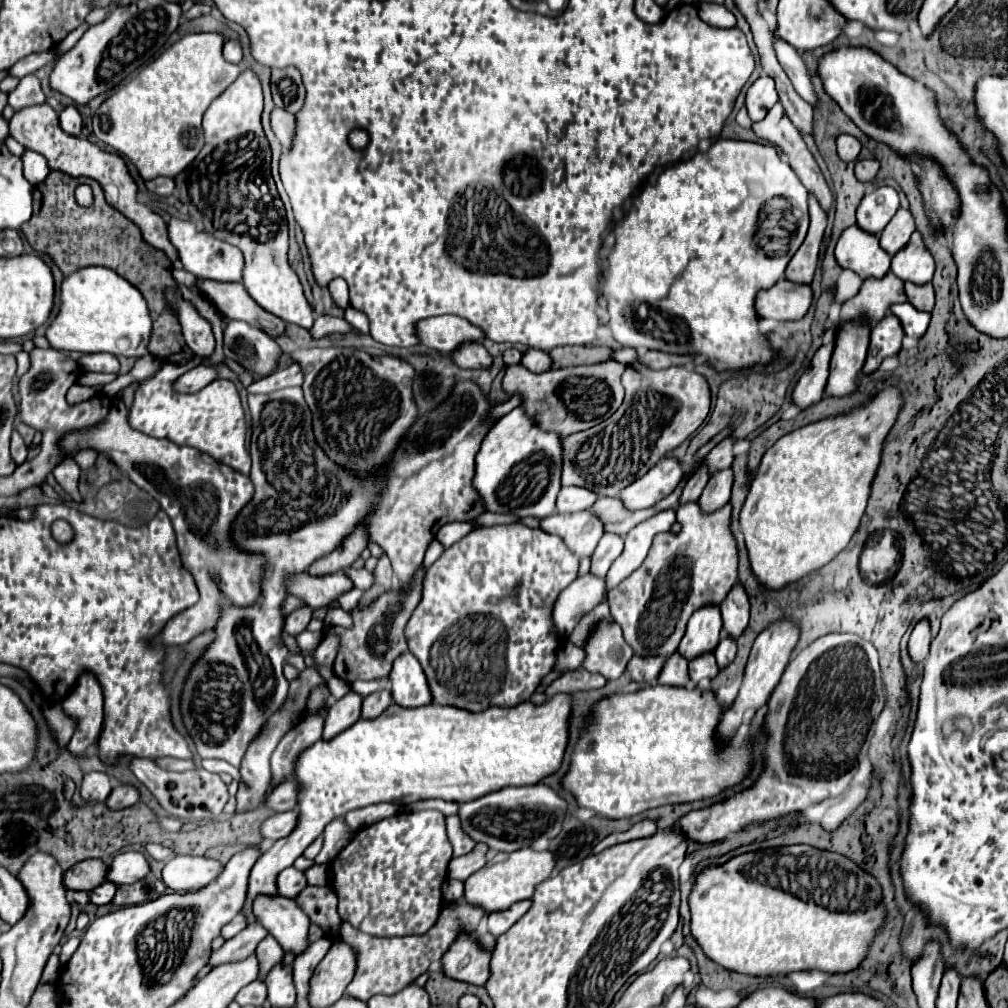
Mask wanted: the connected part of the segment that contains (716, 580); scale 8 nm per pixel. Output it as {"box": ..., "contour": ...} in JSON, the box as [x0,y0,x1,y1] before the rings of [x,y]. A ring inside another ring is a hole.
{"box":[609,500,739,658],"contour":[[[697,500],[681,504],[677,508],[677,522],[683,526],[681,532],[677,536],[671,532],[657,534],[645,562],[609,592],[611,614],[635,654],[663,658],[673,654],[691,614],[707,604],[721,604],[733,588],[737,582],[739,550],[731,532],[731,512],[731,502],[715,512],[703,512]]]}

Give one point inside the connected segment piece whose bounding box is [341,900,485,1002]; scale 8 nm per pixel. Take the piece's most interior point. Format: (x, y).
(386, 965)

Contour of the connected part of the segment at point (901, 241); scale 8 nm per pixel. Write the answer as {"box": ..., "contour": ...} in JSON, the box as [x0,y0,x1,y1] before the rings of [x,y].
{"box":[881,208,915,256],"contour":[[[899,208],[893,220],[881,232],[881,248],[893,256],[909,242],[913,232],[915,232],[915,222],[913,222],[911,212]]]}

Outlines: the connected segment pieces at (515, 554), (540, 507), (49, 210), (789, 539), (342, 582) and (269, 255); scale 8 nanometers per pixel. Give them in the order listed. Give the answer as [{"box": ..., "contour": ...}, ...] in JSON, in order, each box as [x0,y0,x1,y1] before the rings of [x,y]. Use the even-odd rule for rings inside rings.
[{"box":[405,524,581,712],"contour":[[[497,524],[497,526],[489,526],[489,528],[479,528],[475,532],[471,532],[469,536],[465,536],[463,540],[459,540],[457,544],[453,544],[449,550],[445,550],[437,562],[425,572],[425,582],[423,582],[423,590],[421,590],[421,602],[417,604],[417,608],[413,610],[413,616],[409,618],[407,626],[405,626],[405,638],[409,644],[409,650],[413,652],[413,656],[419,660],[419,664],[425,670],[427,682],[429,682],[429,690],[433,694],[433,704],[439,706],[455,706],[455,708],[463,708],[469,712],[481,712],[489,706],[517,706],[523,700],[529,700],[531,694],[539,688],[541,680],[553,670],[555,660],[557,660],[557,650],[561,648],[561,636],[557,634],[553,620],[551,620],[551,612],[553,612],[553,602],[557,600],[559,592],[565,590],[579,572],[579,562],[581,558],[577,558],[577,554],[573,554],[569,548],[565,548],[565,544],[561,542],[561,538],[553,536],[553,534],[545,534],[545,530],[541,528],[529,528],[525,524]]]},{"box":[475,408,561,516],"contour":[[[515,408],[497,420],[493,430],[485,436],[477,454],[475,488],[481,494],[489,512],[513,512],[519,516],[549,516],[555,512],[555,500],[561,490],[561,434],[541,430],[527,414],[525,408]]]},{"box":[21,170,191,362],"contour":[[[53,170],[45,182],[35,186],[33,192],[33,218],[21,226],[27,242],[33,250],[43,252],[51,256],[55,266],[67,276],[79,268],[85,266],[107,266],[115,270],[119,276],[123,276],[127,282],[137,286],[137,290],[143,294],[149,306],[149,316],[153,318],[153,334],[149,338],[149,352],[159,358],[161,362],[175,362],[175,360],[189,360],[191,354],[187,354],[187,346],[181,334],[181,326],[175,314],[165,304],[163,290],[167,286],[177,288],[173,274],[171,274],[171,262],[167,256],[155,248],[151,248],[143,238],[139,228],[127,220],[123,214],[119,214],[115,208],[111,208],[105,198],[101,186],[91,178],[73,178],[65,172]],[[79,184],[89,184],[93,190],[93,204],[91,206],[79,206],[75,200],[75,188]]]},{"box":[739,388,903,590],"contour":[[[883,388],[867,404],[797,428],[767,450],[739,518],[753,574],[763,586],[779,590],[797,582],[849,544],[867,508],[883,444],[903,404],[899,388]]]},{"box":[287,572,353,610],"contour":[[[337,572],[331,576],[323,576],[323,578],[313,578],[309,574],[297,574],[289,578],[287,588],[291,596],[305,598],[305,602],[313,610],[317,610],[317,608],[327,608],[341,594],[349,592],[353,588],[353,580],[345,572]]]},{"box":[215,202,315,328],"contour":[[[273,202],[273,206],[265,206],[265,236],[253,238],[253,234],[215,234],[219,240],[237,246],[245,258],[243,270],[243,286],[253,296],[253,300],[271,312],[277,318],[283,318],[287,324],[297,324],[301,328],[311,328],[315,322],[313,310],[305,300],[301,282],[297,274],[287,264],[287,218],[283,210],[283,202]]]}]

